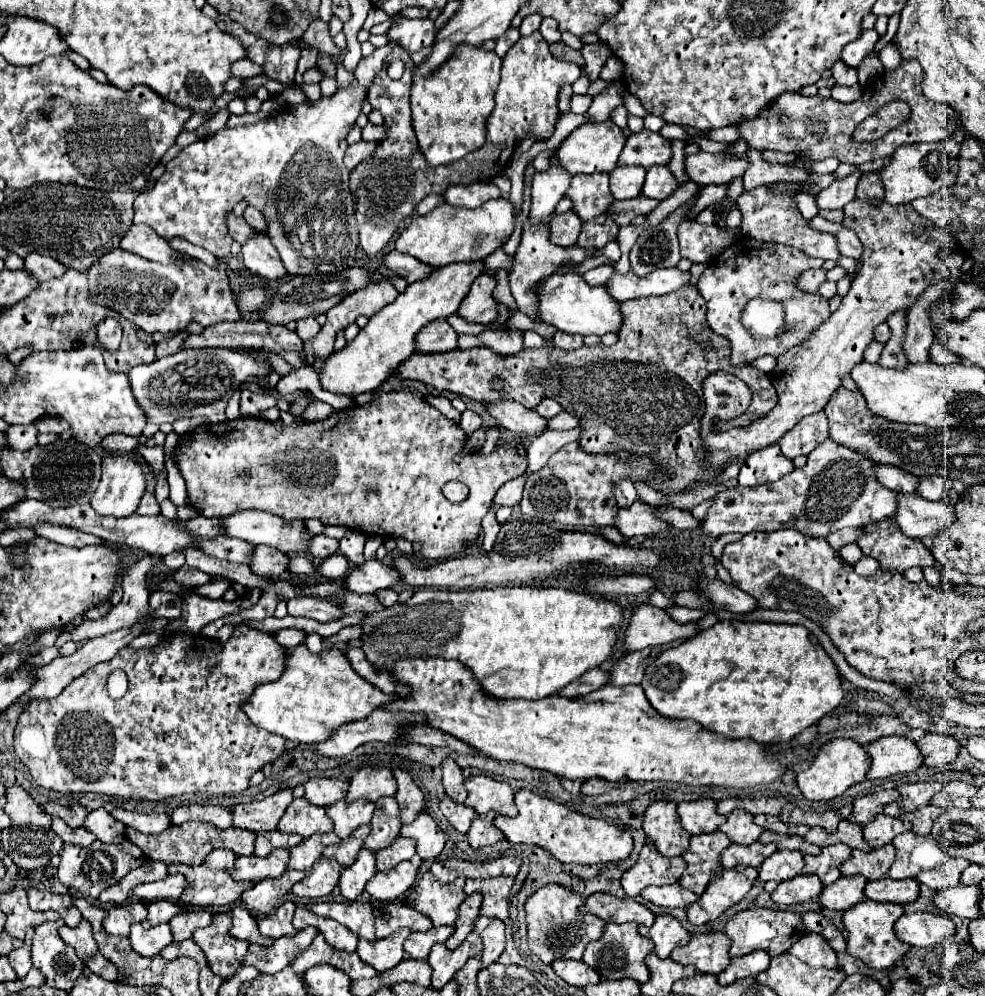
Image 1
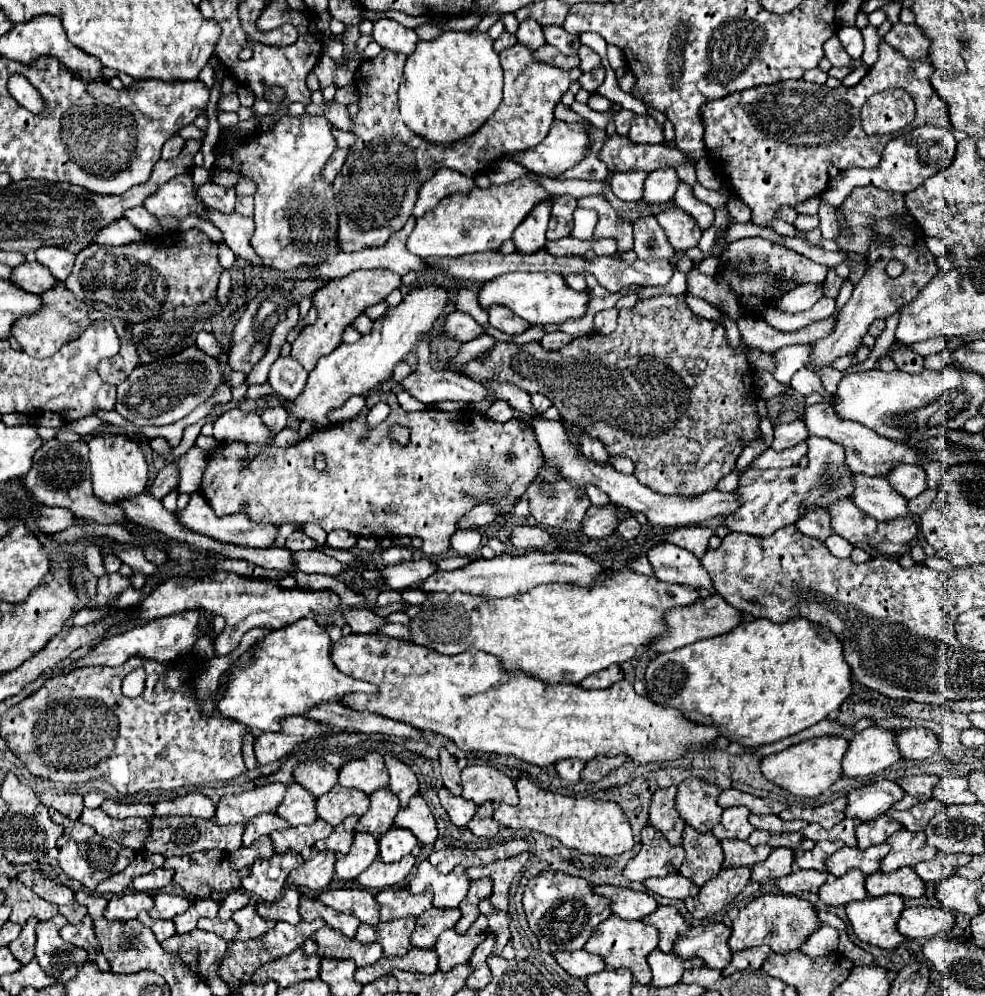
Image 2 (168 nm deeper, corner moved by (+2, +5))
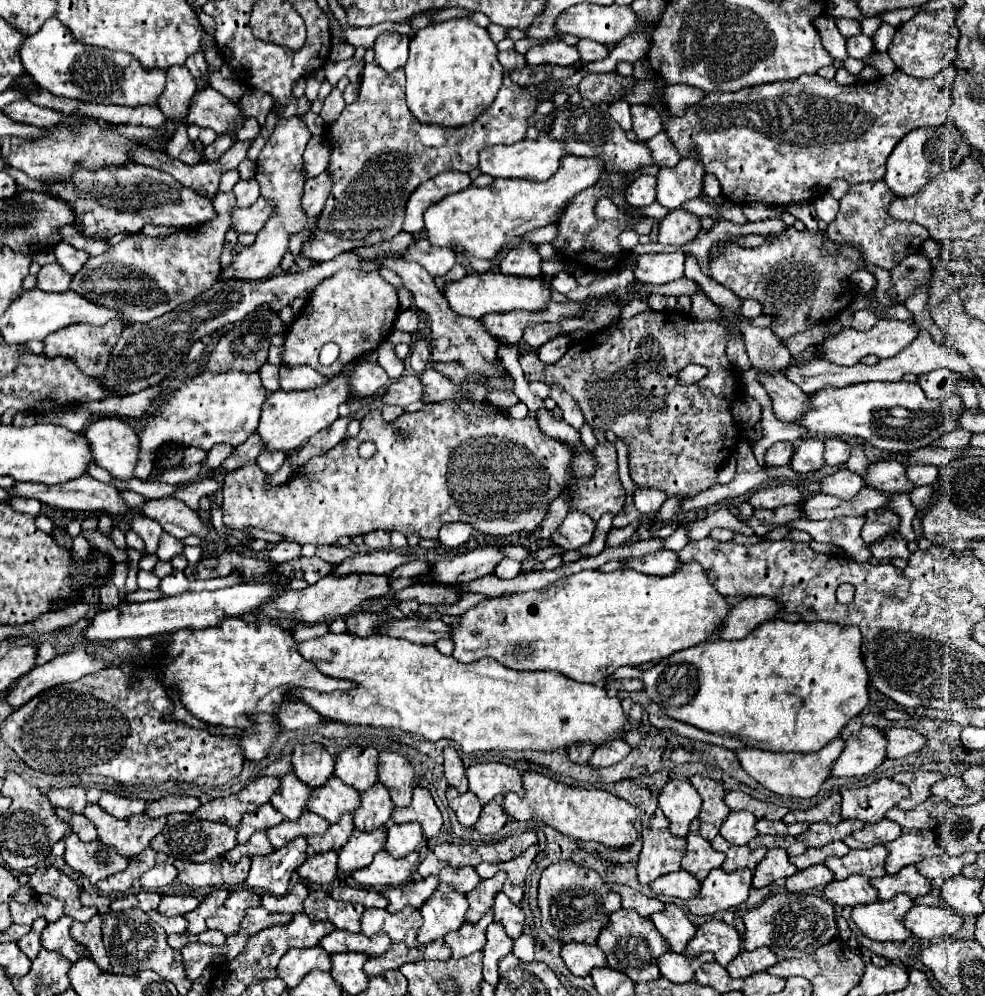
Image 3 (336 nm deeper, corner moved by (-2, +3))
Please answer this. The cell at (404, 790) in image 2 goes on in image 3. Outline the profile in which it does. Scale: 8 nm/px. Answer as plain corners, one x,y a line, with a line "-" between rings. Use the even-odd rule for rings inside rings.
379,752
379,782
389,790
395,806
411,802
413,790
413,766
407,758
395,752

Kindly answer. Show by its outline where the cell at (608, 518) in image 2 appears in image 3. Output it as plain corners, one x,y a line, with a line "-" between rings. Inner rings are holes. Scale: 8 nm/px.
571,512
565,516
565,520
559,524
559,528
551,534
553,544
565,548
565,550
575,550
583,544
589,544
595,532
595,522
581,512

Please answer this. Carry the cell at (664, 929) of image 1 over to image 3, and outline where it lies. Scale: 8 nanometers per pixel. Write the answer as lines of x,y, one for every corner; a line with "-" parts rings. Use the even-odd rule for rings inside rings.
667,904
665,910
651,916
651,922
659,934
669,942
673,952
683,954
687,942
695,936
695,926
689,922
685,912
677,904

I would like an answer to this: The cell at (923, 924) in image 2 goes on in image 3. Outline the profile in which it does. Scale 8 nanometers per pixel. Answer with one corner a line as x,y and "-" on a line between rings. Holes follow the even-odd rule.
915,904
905,914
905,928
917,938
943,938
955,934
963,926
963,918
951,908

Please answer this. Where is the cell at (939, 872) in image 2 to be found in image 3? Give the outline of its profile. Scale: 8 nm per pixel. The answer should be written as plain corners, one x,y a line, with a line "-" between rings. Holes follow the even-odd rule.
937,856
937,858
925,858
917,864
917,870
935,880
935,878
941,878
941,880
947,880
955,874
961,874
961,868
965,866
965,858
953,858
953,856

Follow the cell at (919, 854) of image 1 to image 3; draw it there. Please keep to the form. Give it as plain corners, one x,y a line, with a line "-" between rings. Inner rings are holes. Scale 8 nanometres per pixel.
931,830
901,832
901,836
885,844
885,848
889,850
889,856
885,860
887,874
897,874
909,864
917,864
923,858
943,854
943,848
939,848

